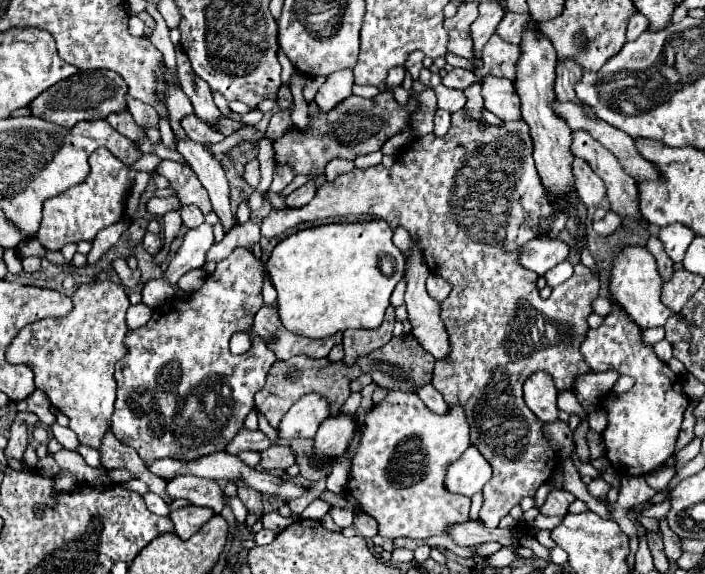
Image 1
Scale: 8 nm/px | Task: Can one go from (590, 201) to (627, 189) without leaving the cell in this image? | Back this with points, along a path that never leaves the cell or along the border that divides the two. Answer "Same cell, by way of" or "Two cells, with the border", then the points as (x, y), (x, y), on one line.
Two cells, with the border (575, 157), (585, 159), (591, 166), (591, 169), (603, 180), (606, 187), (606, 197)

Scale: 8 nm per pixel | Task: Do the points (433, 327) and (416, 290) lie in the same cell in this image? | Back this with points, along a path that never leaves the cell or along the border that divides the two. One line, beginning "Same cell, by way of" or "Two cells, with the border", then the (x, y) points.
Same cell, by way of (420, 309)

